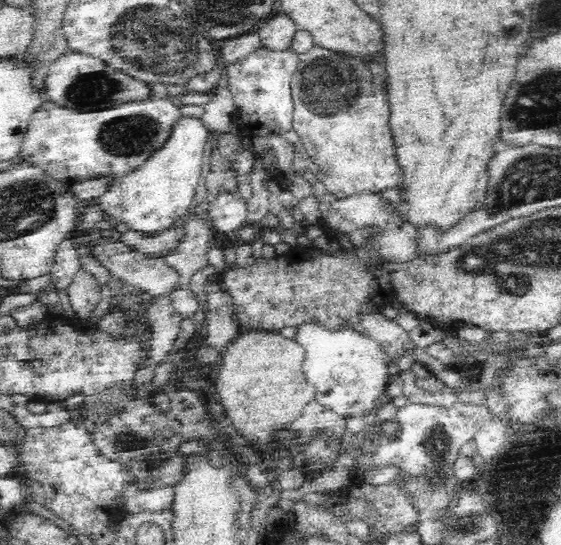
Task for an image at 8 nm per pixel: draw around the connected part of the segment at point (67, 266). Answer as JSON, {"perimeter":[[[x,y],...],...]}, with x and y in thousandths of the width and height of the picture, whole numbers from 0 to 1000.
{"perimeter":[[[134,424],[107,442],[100,466],[100,488],[87,501],[93,521],[102,536],[118,532],[119,525],[128,517],[132,503],[141,497],[144,481],[141,479],[141,464],[134,461],[137,439]]]}

